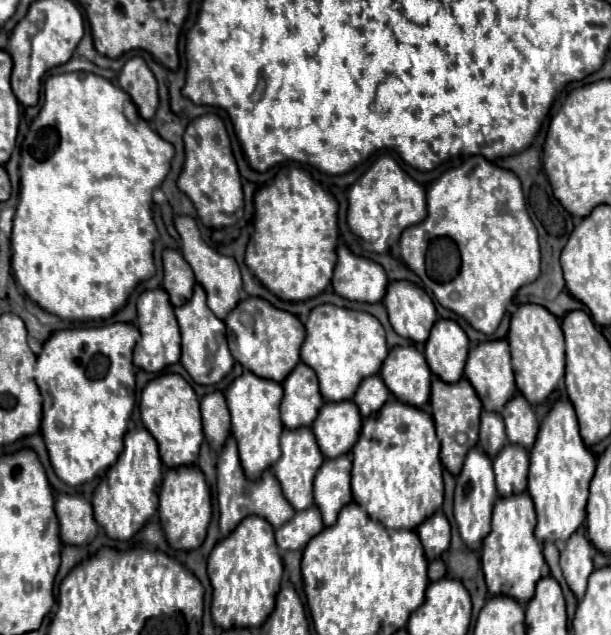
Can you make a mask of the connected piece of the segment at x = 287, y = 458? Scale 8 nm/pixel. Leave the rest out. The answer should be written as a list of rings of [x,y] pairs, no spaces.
[[[300,427],[300,429],[294,429],[294,431],[284,429],[284,433],[280,437],[280,449],[282,449],[282,455],[270,469],[276,475],[276,479],[280,481],[284,497],[288,499],[288,503],[292,503],[292,507],[296,511],[300,511],[304,507],[310,507],[314,503],[314,499],[312,499],[312,479],[314,479],[318,467],[324,461],[324,455],[322,455],[322,451],[316,443],[316,437],[312,435],[312,429],[310,427]]]

